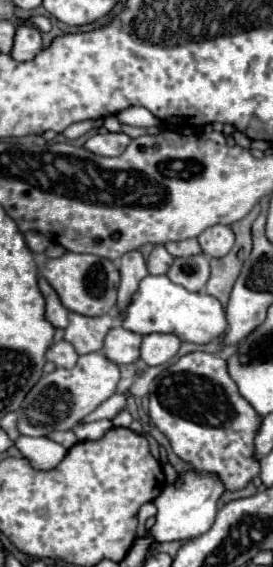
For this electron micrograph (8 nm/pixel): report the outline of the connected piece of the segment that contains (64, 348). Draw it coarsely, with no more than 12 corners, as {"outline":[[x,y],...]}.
{"outline":[[67,341],[47,351],[47,361],[65,369],[75,367],[79,353]]}

